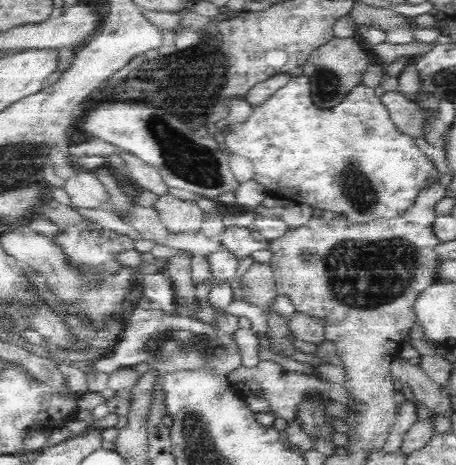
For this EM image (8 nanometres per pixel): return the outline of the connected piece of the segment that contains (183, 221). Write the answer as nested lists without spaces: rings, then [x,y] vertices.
[[[172,194],[159,197],[155,207],[162,225],[172,235],[196,235],[201,233],[205,213],[200,205],[191,200],[180,200]]]

